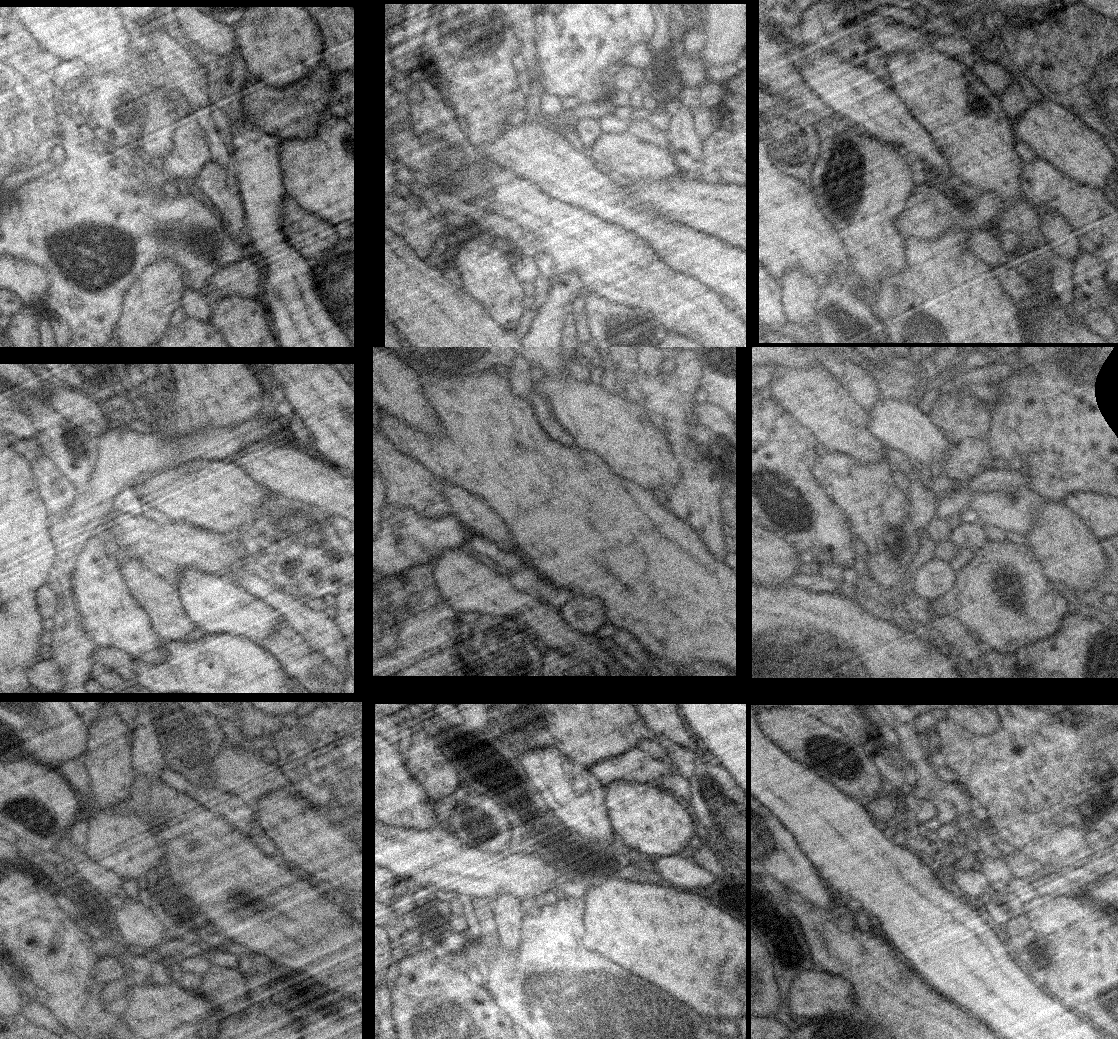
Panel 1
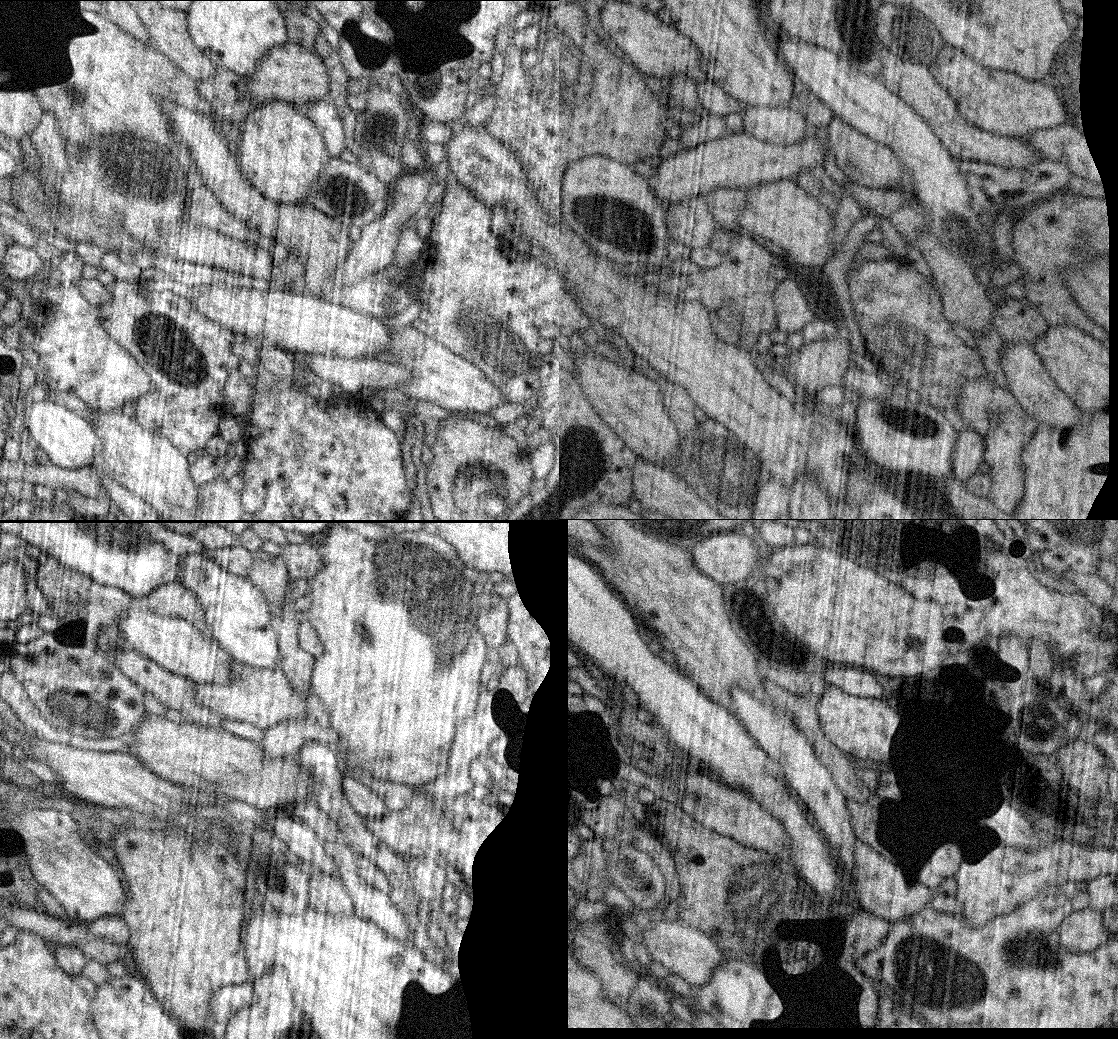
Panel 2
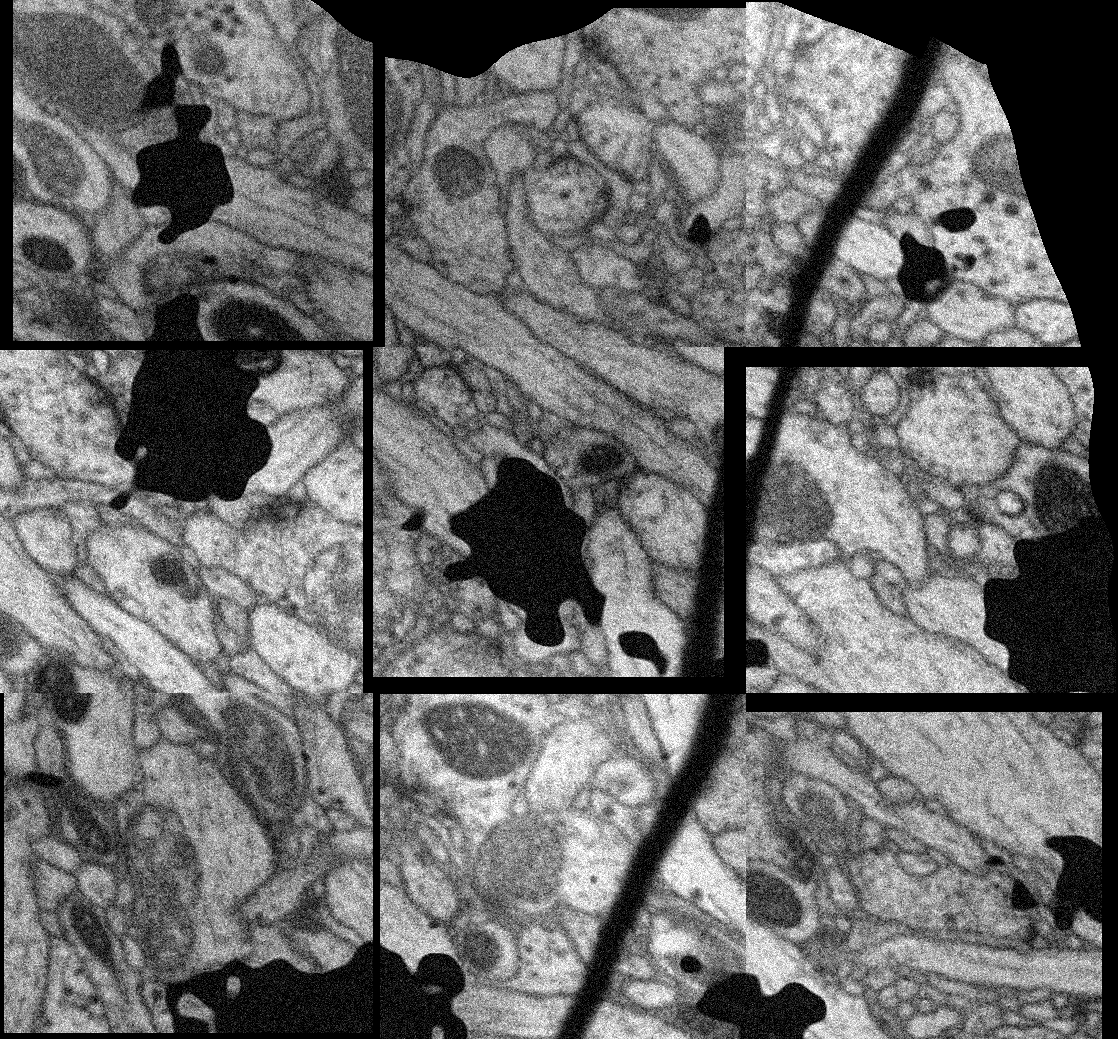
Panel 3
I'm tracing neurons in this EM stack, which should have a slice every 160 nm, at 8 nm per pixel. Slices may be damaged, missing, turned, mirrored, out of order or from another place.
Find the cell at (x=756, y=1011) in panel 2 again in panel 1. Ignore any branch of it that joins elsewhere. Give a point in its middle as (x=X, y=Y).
(x=406, y=541)

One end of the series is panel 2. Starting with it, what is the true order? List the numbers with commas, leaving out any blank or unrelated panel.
2, 1, 3

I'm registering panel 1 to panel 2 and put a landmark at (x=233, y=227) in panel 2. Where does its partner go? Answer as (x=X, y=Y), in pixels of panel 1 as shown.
(x=720, y=292)

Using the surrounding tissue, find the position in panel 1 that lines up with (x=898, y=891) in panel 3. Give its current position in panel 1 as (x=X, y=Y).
(x=963, y=750)

